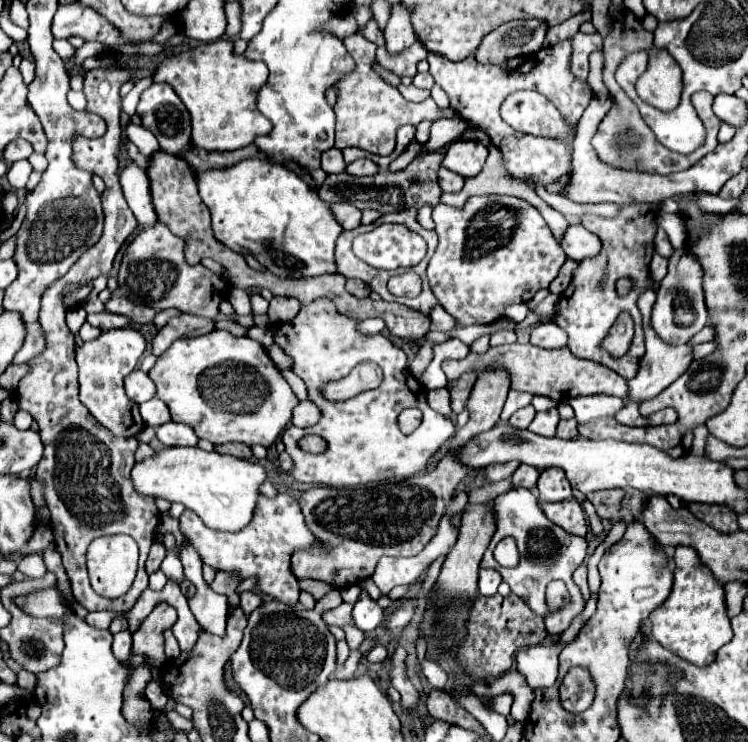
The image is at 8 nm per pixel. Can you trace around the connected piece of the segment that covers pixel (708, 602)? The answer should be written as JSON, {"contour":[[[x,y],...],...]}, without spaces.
{"contour":[[[680,546],[674,552],[674,586],[670,596],[650,616],[650,632],[656,642],[680,656],[682,660],[708,666],[714,662],[720,646],[732,640],[732,628],[726,614],[722,584],[700,562],[696,550]]]}

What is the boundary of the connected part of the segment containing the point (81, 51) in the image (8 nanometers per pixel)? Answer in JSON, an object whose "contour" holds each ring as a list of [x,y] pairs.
{"contour":[[[85,42],[82,47],[76,49],[72,61],[78,65],[92,56],[98,56],[104,53],[104,47],[98,42]]]}

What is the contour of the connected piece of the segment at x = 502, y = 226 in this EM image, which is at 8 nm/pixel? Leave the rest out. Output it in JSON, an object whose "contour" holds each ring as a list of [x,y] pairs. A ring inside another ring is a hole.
{"contour":[[[472,196],[466,200],[464,208],[438,204],[434,206],[432,218],[436,222],[440,244],[428,264],[428,280],[442,308],[456,320],[456,328],[496,322],[502,318],[506,306],[528,302],[540,288],[548,288],[550,282],[558,276],[560,266],[566,262],[564,250],[554,240],[542,214],[532,204],[516,196]]]}

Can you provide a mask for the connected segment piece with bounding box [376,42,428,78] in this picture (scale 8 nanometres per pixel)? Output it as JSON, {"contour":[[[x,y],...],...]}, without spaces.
{"contour":[[[414,42],[410,48],[406,48],[406,52],[400,52],[400,54],[390,54],[386,50],[386,46],[378,46],[376,60],[388,72],[404,78],[404,76],[414,76],[416,74],[416,64],[420,60],[424,60],[426,54],[428,54],[428,50],[420,42]]]}

